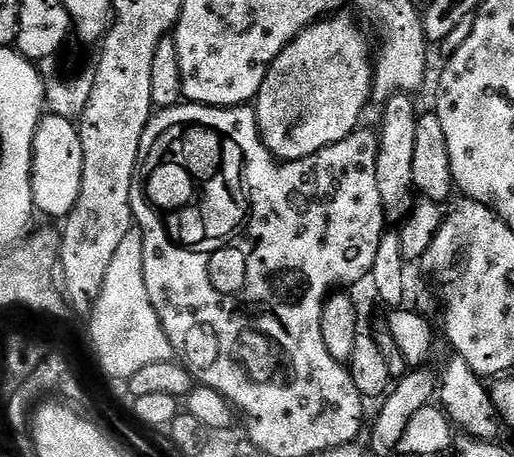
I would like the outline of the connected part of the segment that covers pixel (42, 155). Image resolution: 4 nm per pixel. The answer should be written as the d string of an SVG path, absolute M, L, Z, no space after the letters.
M53 114L43 115L34 135L32 154L32 198L34 207L46 216L65 218L70 215L80 198L80 182L84 174L84 150L78 125L68 118Z

